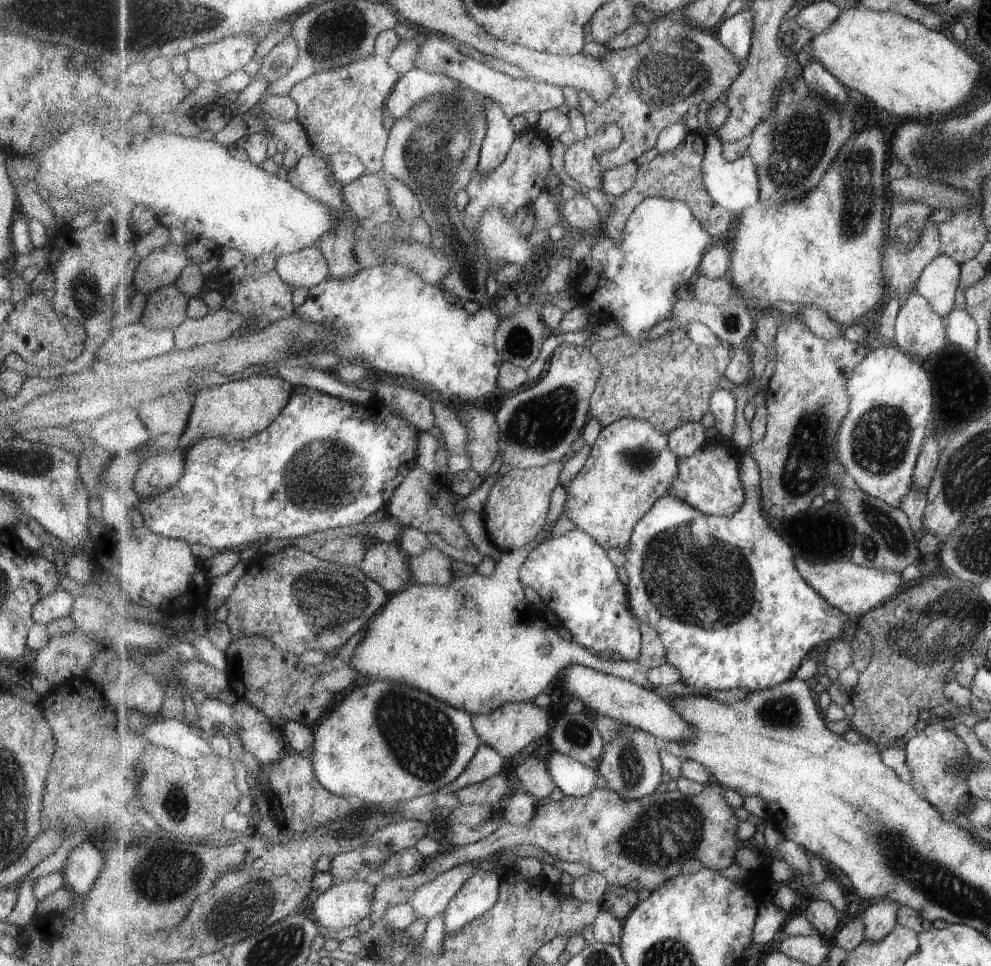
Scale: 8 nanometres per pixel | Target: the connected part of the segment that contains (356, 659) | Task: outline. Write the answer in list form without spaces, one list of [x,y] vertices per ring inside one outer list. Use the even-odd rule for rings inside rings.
[[[539,536],[534,540],[535,543],[529,543],[526,547],[504,551],[502,559],[495,566],[494,575],[490,577],[473,573],[459,580],[452,579],[447,586],[424,585],[411,581],[405,590],[392,595],[382,610],[373,616],[367,626],[367,634],[356,648],[350,665],[359,672],[362,681],[371,677],[409,684],[455,708],[466,710],[473,716],[491,714],[505,703],[535,700],[559,672],[573,663],[587,665],[647,687],[647,672],[655,666],[668,663],[667,649],[651,623],[644,622],[641,626],[640,657],[636,661],[618,661],[611,659],[611,656],[600,656],[573,640],[561,638],[539,610],[533,610],[525,598],[521,569],[541,538]]]

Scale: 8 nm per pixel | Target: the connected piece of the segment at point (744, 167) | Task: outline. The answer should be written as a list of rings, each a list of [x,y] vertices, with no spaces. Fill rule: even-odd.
[[[709,133],[705,136],[707,150],[703,154],[703,164],[701,164],[701,180],[703,187],[711,200],[720,204],[721,207],[728,208],[741,216],[742,212],[749,207],[755,207],[761,199],[761,186],[759,180],[758,166],[753,157],[749,154],[736,161],[728,161],[723,152],[723,143],[716,133]]]

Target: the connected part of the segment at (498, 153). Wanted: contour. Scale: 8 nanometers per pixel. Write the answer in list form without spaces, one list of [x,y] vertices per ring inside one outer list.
[[[486,98],[486,119],[488,120],[488,131],[482,144],[480,163],[476,168],[476,174],[479,177],[482,175],[487,177],[505,162],[518,137],[507,113],[497,101],[491,98]]]

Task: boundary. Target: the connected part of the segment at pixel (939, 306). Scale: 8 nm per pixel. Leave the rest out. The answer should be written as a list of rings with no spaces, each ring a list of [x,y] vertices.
[[[939,255],[923,269],[919,277],[917,293],[926,297],[943,317],[955,308],[955,296],[960,285],[962,266],[953,257]]]

